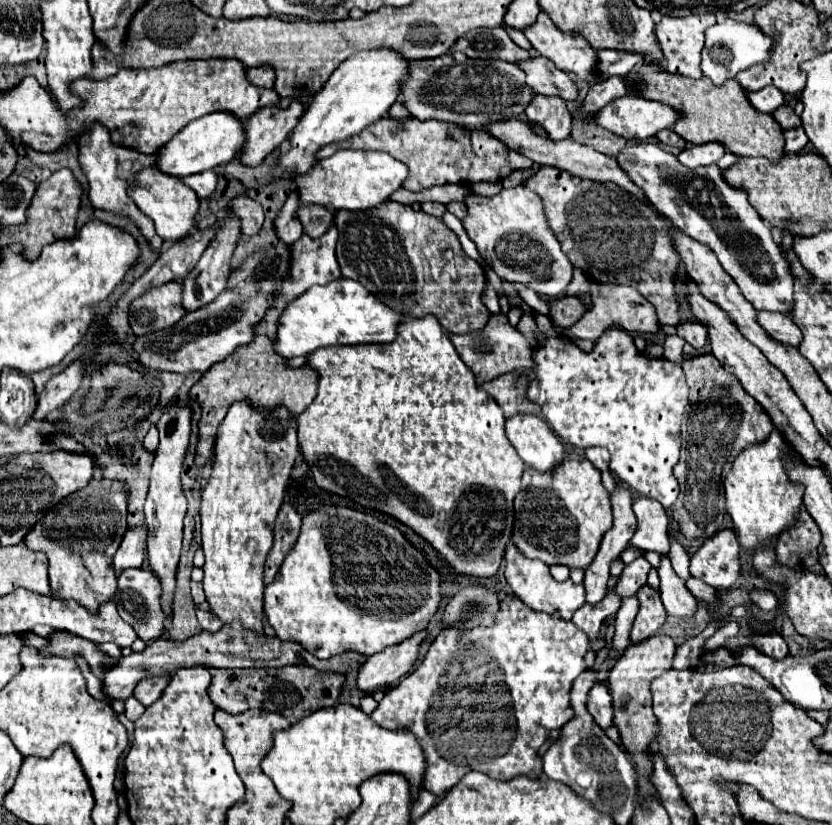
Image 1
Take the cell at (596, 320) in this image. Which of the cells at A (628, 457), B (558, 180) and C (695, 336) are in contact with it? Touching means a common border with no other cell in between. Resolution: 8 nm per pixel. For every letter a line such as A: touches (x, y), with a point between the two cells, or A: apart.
A: touches (615, 327)
B: touches (636, 290)
C: apart

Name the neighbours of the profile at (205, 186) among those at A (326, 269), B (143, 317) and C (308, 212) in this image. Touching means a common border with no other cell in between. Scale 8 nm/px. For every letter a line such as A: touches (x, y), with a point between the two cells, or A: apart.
A: apart
B: apart
C: apart

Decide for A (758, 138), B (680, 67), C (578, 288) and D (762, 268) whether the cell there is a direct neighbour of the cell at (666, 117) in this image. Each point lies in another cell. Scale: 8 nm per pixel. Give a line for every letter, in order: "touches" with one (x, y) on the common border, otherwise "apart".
A: touches (663, 103)
B: apart
C: apart
D: touches (636, 141)

